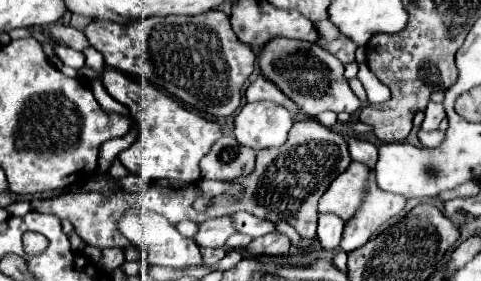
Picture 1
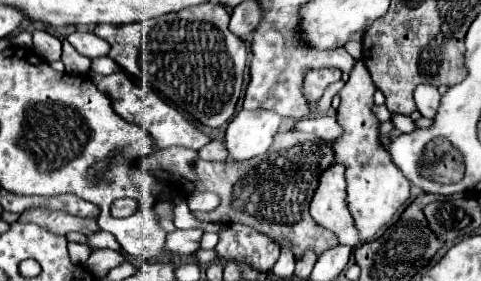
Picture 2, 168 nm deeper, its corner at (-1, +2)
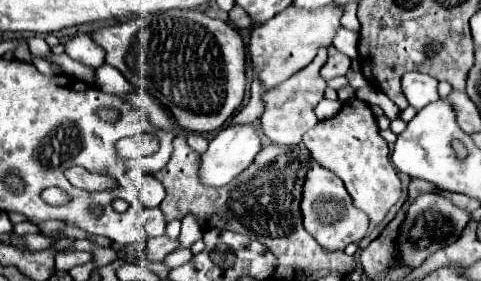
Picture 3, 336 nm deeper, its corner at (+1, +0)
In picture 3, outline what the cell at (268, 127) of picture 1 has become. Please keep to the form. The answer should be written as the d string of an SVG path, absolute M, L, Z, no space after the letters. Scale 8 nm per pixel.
M228 125L202 155L200 179L206 185L220 187L238 177L258 155L260 135L256 125Z

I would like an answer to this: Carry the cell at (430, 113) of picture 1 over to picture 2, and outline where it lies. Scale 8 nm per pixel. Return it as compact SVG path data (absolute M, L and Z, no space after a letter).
M418 85L414 89L414 101L416 101L416 109L424 117L434 117L434 111L438 109L440 103L440 93L434 85Z

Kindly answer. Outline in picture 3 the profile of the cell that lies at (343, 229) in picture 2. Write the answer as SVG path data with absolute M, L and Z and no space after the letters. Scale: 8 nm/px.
M316 163L306 175L300 209L306 231L312 233L314 239L328 251L342 251L350 243L360 243L360 239L368 231L368 217L352 205L352 199L348 197L348 191L344 189L342 181Z

